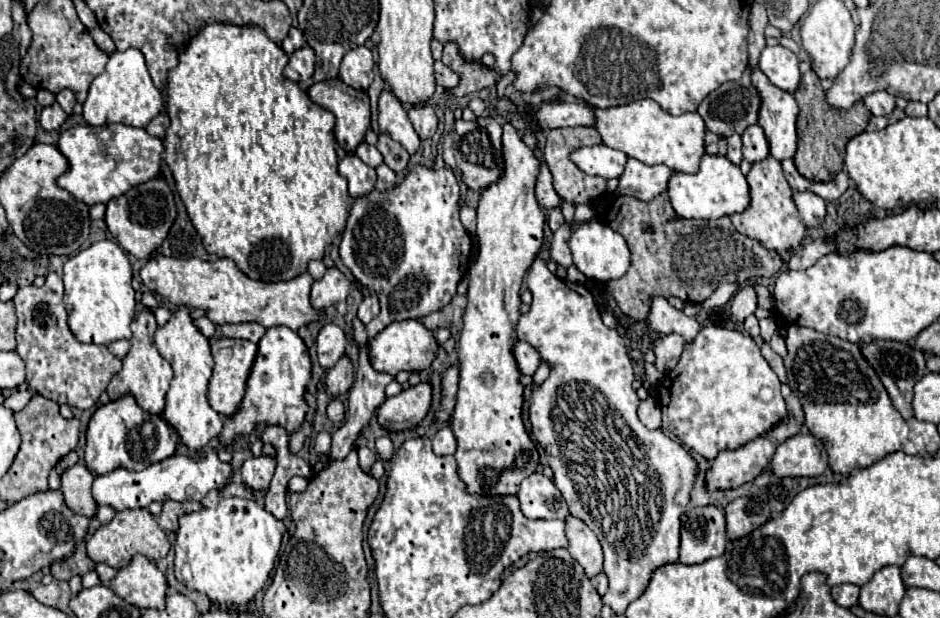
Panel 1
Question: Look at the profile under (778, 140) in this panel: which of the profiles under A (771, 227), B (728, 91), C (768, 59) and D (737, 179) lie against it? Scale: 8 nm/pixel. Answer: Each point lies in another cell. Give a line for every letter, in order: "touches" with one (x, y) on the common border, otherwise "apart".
A: touches (775, 157)
B: touches (757, 92)
C: touches (772, 83)
D: apart

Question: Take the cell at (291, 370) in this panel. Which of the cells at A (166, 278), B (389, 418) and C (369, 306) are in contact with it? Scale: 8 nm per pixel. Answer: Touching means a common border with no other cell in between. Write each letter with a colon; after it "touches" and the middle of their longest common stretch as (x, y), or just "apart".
A: touches (285, 326)
B: apart
C: apart

